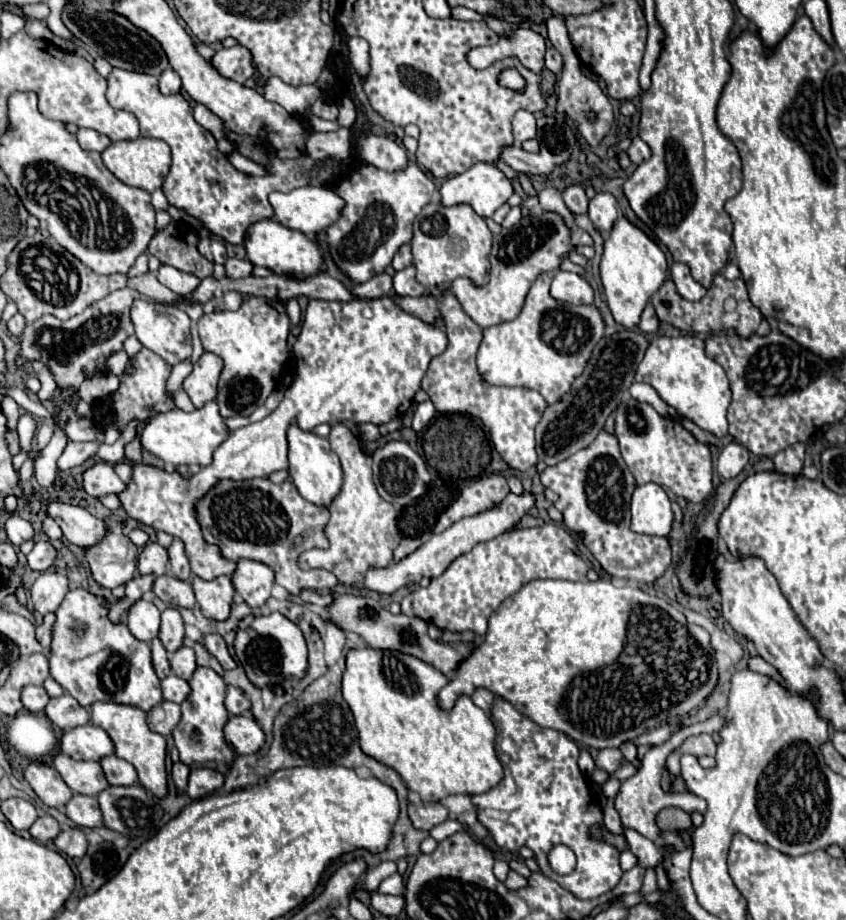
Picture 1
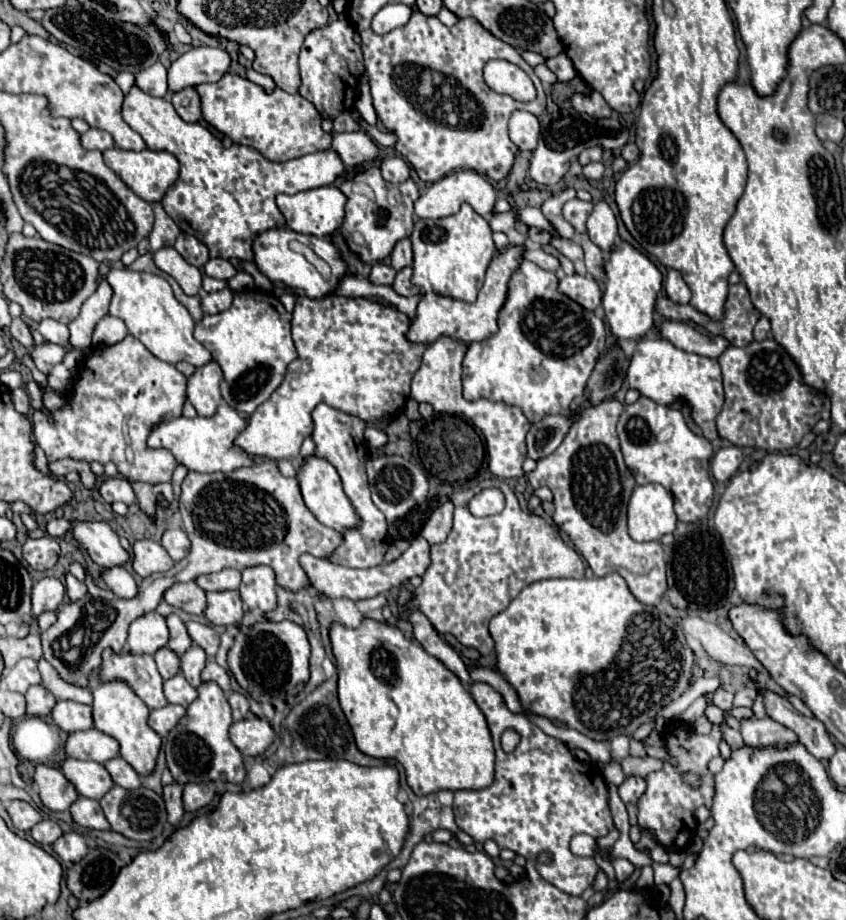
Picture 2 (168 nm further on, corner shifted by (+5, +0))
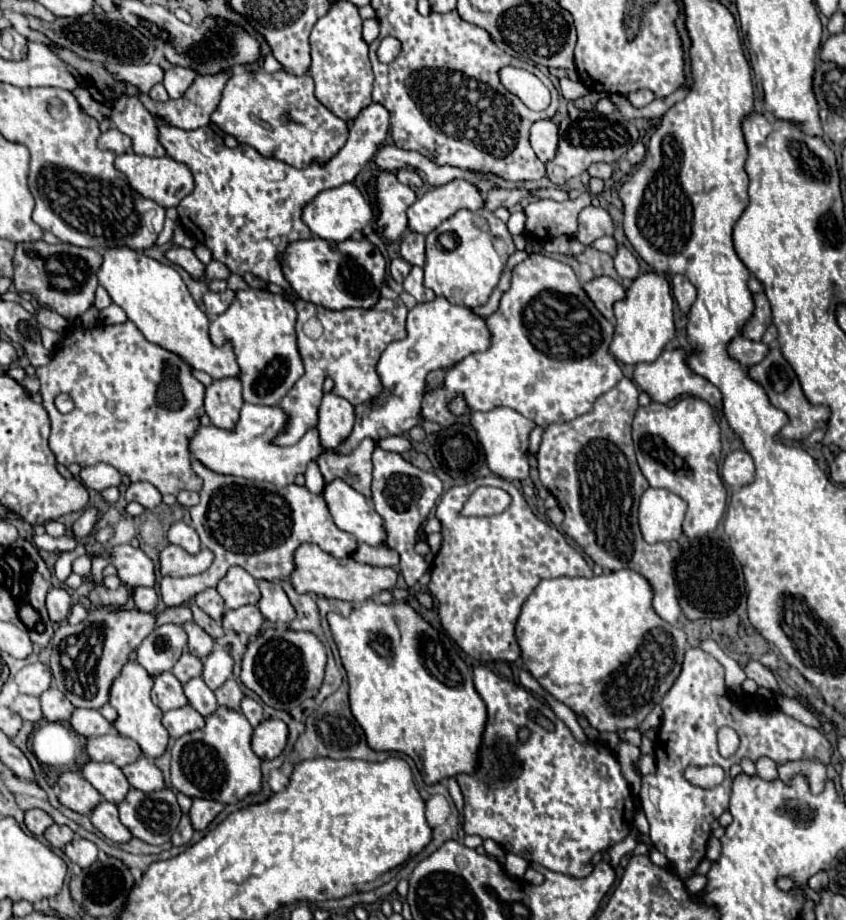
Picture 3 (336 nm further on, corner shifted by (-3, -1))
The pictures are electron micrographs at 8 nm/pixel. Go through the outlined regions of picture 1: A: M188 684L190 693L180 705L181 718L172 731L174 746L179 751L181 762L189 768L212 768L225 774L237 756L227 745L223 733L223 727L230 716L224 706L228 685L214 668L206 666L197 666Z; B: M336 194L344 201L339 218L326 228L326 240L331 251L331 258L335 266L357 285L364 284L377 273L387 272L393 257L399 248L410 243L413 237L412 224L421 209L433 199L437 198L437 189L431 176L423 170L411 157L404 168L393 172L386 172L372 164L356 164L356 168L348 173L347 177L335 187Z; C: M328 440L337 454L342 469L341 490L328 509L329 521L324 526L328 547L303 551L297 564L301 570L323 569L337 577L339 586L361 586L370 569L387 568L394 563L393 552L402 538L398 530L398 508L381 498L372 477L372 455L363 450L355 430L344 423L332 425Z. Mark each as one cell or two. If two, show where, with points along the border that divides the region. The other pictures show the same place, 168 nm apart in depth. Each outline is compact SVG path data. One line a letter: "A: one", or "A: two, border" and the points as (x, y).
A: one
B: one
C: one

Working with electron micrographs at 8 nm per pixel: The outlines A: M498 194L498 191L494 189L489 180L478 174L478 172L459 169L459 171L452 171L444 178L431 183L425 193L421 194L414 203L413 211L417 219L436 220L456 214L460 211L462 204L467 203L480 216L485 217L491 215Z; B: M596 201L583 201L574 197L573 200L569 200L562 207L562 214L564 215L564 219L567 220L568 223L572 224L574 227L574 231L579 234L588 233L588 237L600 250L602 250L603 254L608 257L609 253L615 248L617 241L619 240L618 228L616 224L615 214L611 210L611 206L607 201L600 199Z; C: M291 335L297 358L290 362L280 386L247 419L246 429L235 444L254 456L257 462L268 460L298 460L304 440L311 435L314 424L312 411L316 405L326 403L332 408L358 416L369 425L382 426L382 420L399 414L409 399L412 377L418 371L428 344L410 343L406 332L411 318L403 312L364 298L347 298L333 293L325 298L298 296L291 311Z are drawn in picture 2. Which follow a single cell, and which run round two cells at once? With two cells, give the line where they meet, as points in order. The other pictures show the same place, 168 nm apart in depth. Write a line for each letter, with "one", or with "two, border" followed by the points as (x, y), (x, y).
A: one
B: two, border (594, 202), (592, 211), (586, 218), (587, 232)
C: one

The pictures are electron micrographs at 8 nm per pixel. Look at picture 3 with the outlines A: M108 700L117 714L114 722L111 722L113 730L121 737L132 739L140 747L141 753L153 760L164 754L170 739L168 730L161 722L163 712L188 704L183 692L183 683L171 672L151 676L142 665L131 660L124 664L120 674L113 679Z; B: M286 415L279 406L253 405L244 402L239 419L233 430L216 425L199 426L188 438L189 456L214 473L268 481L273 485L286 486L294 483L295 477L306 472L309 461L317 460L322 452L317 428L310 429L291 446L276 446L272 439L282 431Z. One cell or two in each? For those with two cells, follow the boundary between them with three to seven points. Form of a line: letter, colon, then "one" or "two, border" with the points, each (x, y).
A: two, border (153, 676), (150, 697), (162, 712)
B: one

